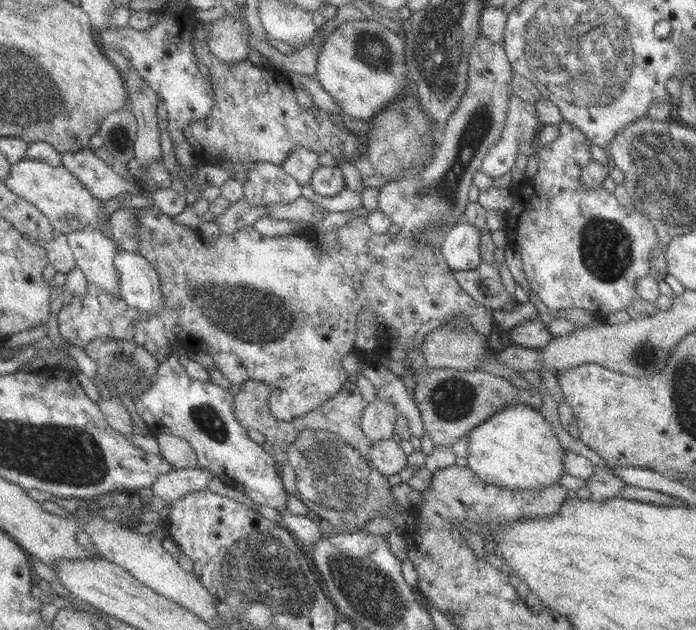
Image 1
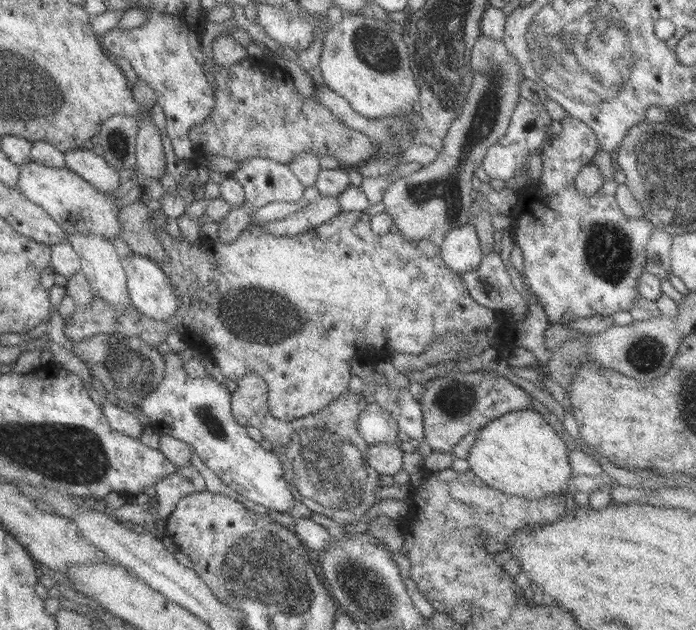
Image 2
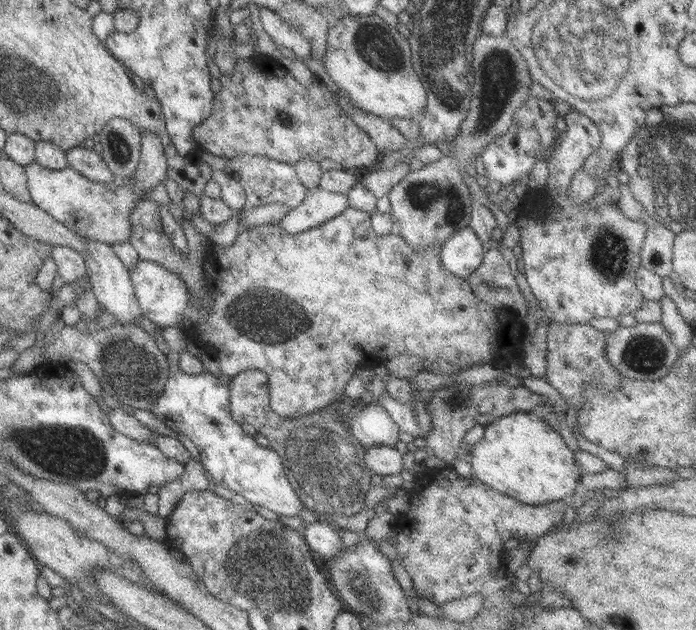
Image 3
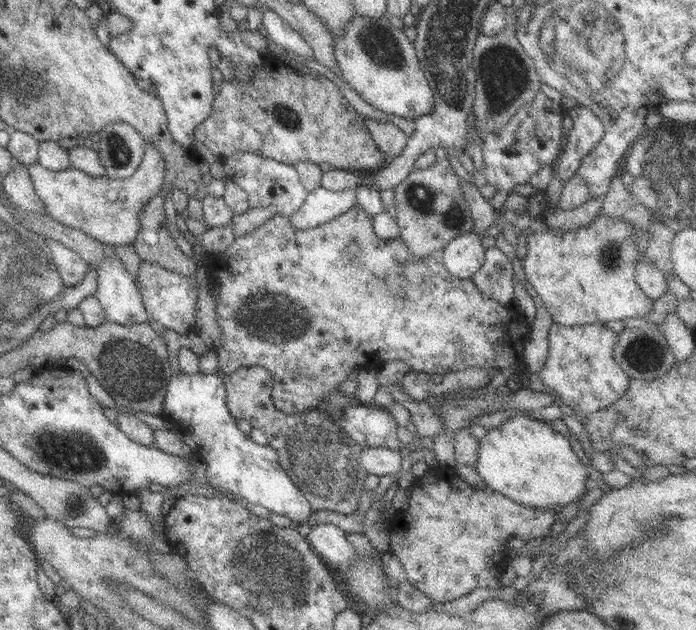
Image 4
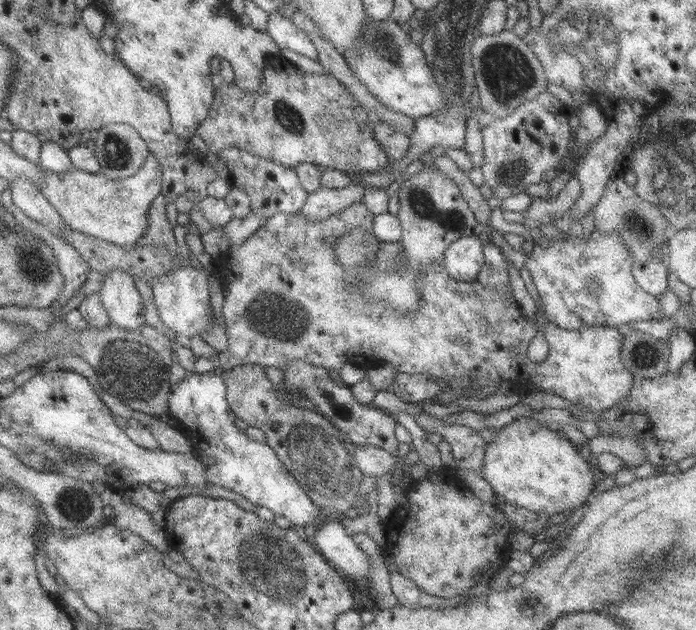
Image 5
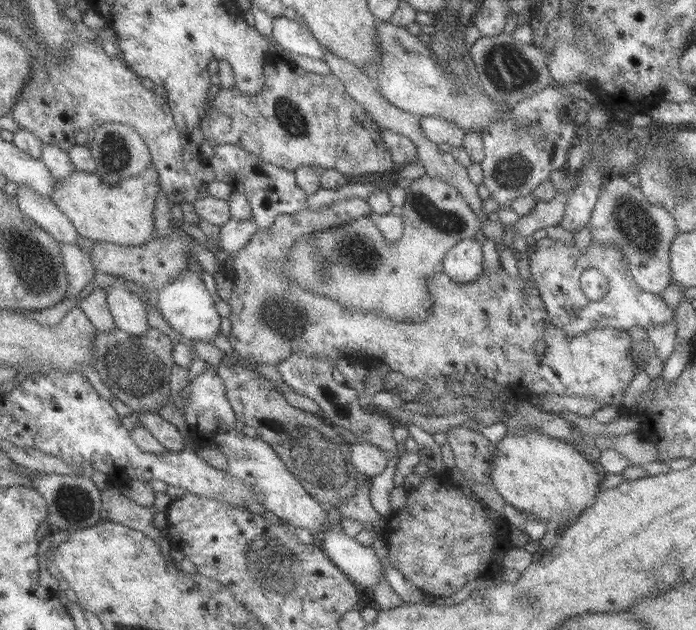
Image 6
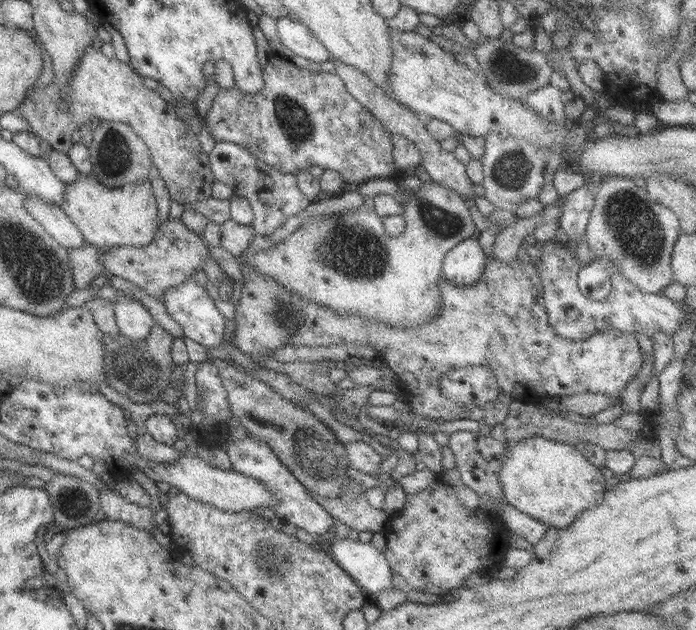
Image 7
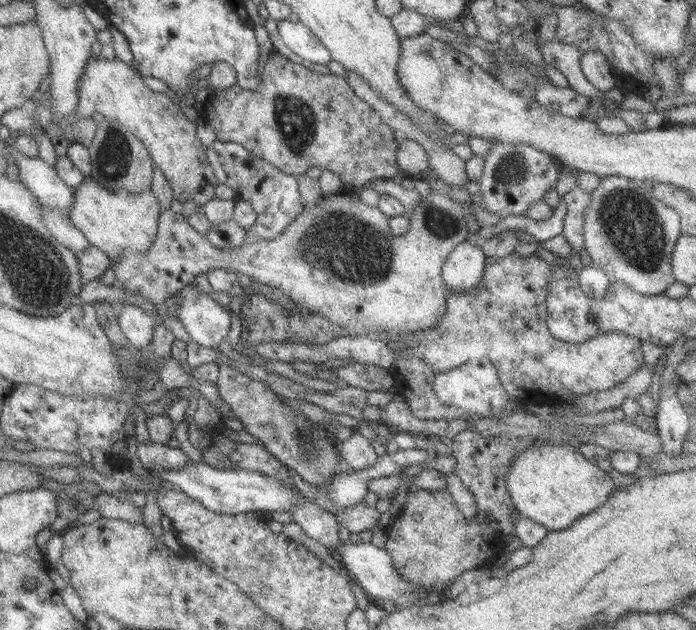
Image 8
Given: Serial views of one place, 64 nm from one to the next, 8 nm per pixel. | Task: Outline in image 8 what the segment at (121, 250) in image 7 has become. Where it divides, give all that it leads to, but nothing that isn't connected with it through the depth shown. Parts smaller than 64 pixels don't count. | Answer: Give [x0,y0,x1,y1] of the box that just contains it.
[111,189,468,336]

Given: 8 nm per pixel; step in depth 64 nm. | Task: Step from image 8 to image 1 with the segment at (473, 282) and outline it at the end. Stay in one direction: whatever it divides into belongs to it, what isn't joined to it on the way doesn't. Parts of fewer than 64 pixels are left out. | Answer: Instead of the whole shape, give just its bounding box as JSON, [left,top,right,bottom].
[439,221,481,270]

